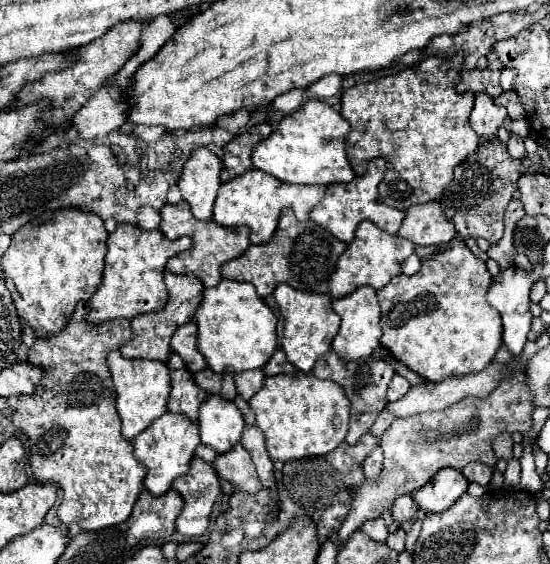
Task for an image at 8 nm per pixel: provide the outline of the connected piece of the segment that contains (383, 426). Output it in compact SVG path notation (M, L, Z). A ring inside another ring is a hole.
M384 409L384 411L382 411L382 413L378 415L376 423L372 425L370 433L372 433L372 435L378 435L378 437L380 437L380 435L382 435L382 433L384 433L384 431L386 431L386 429L390 427L390 423L392 423L392 421L394 421L394 415L392 415L392 413L388 411L388 409Z

